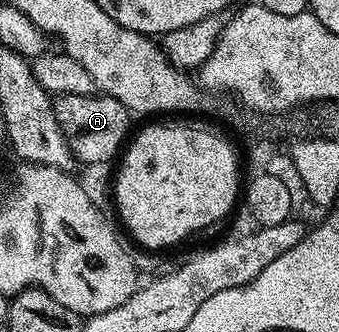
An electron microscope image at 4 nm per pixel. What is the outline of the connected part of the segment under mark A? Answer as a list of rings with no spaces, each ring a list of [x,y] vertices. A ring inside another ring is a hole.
[[[63,95],[53,102],[55,119],[74,158],[85,165],[101,165],[122,152],[129,133],[131,114],[119,99],[104,95]],[[126,136],[126,137],[125,137]],[[122,144],[122,145],[121,145]]]

